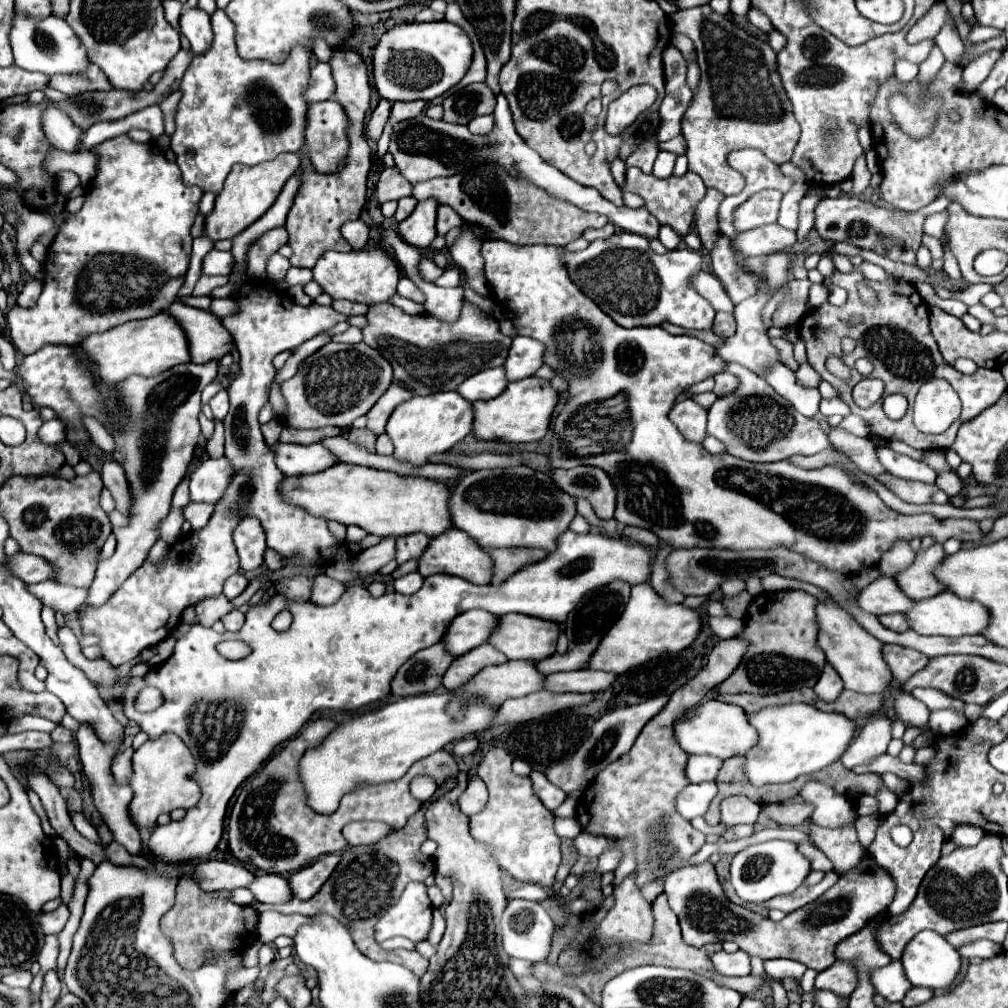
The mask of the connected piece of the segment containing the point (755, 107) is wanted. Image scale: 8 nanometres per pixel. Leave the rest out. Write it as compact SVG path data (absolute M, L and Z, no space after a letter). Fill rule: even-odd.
M701 5L693 9L681 9L669 15L671 29L675 33L687 35L695 49L697 49L697 63L701 71L701 79L693 93L693 99L682 118L682 135L686 141L688 170L697 173L705 187L713 187L723 195L737 195L741 193L745 179L727 165L727 153L735 149L759 149L763 151L773 163L781 165L787 163L793 155L793 147L799 139L799 127L793 119L789 99L781 87L781 79L777 73L777 55L767 41L761 41L747 31L733 33L735 25L723 17L711 17L711 7Z

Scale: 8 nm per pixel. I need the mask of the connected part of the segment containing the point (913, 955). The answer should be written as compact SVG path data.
M921 931L907 943L901 963L913 985L945 989L959 973L961 957L943 935L935 931Z

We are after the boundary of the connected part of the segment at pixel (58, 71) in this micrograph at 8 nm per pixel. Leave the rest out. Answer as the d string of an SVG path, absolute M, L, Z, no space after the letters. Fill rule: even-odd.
M23 15L13 17L11 29L11 47L15 65L25 71L39 71L45 75L85 75L89 67L89 57L73 29L65 19L47 17L43 21L25 19Z

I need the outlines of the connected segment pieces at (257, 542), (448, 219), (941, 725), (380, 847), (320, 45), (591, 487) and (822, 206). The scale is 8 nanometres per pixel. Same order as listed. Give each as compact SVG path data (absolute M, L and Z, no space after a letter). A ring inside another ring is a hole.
M243 519L237 525L233 539L237 545L241 571L253 571L263 565L263 553L267 545L265 545L265 533L257 523L257 519Z
M439 205L437 209L437 235L445 235L451 227L461 227L463 219L455 215L455 211L447 205Z
M951 709L930 712L929 727L941 735L950 735L955 731L960 732L968 724L969 721L964 714Z
M421 807L415 815L409 817L407 825L399 831L391 831L385 837L381 837L373 845L359 845L359 847L347 847L341 853L341 861L327 879L327 883L321 887L321 891L309 899L309 901L297 901L291 899L287 903L279 905L265 905L265 903L251 903L251 907L261 913L267 909L275 909L281 913L301 913L301 915L315 915L315 913L327 913L339 919L351 933L357 949L367 955L373 961L397 961L399 965L407 967L417 977L422 977L429 966L429 961L417 951L383 951L379 943L373 939L373 927L377 919L383 913L383 907L393 905L407 883L411 881L425 881L429 875L433 875L433 859L421 855L419 847L427 839L425 835L425 809Z
M315 39L313 41L313 53L319 61L329 61L329 55L331 55L331 47L323 41L323 39Z
M575 467L575 469L553 469L549 473L553 483L571 497L585 497L599 519L611 519L615 511L615 491L609 477L601 469Z
M837 197L837 199L821 199L821 203L815 209L815 231L819 237L829 239L829 241L845 241L851 243L859 249L869 249L875 251L887 259L901 261L901 263L915 263L915 253L921 245L923 237L923 223L929 215L937 211L945 211L947 199L939 197L927 207L915 211L915 213L903 213L897 209L885 209L885 207L875 207L871 201L863 201L861 197Z

